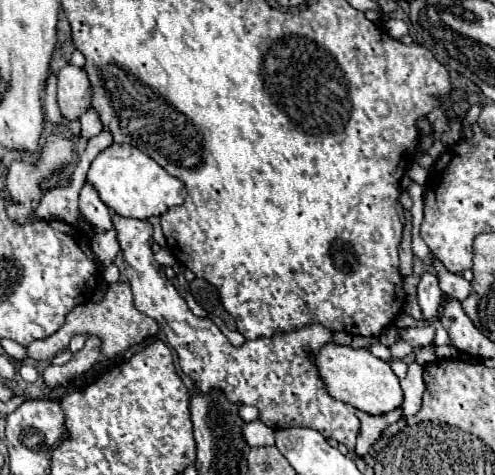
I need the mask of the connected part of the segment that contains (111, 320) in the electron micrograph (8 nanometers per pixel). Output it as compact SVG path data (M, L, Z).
M125 281L109 285L103 301L99 301L99 303L85 303L85 305L77 305L77 309L73 309L73 313L69 313L69 317L65 319L65 325L57 333L53 333L53 335L49 335L49 337L45 337L41 341L33 341L27 347L29 349L29 357L33 357L37 361L47 361L53 355L57 355L59 351L67 349L67 345L69 345L73 335L99 337L101 339L101 355L115 357L117 353L129 349L131 345L137 345L137 343L145 341L147 337L155 335L157 329L159 329L155 319L151 319L145 313L135 309L131 287Z

